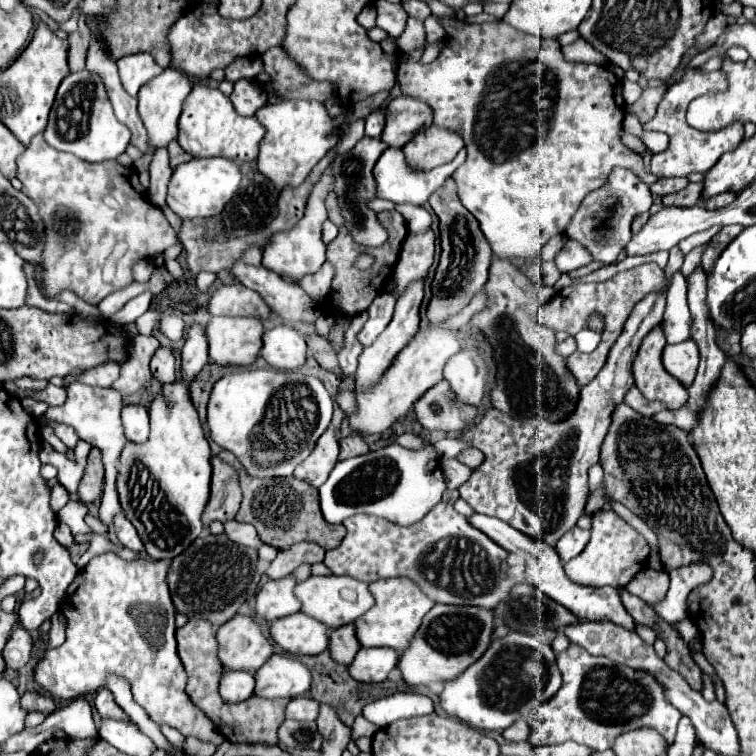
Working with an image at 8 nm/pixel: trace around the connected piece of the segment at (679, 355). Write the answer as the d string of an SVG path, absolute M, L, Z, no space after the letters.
M693 340L681 344L667 344L663 350L663 366L685 388L689 388L689 384L693 384L697 376L697 366L699 366L697 344L693 344Z

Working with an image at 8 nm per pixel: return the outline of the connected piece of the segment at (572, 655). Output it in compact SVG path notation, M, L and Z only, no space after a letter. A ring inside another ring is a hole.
M571 644L557 654L557 666L563 674L563 684L557 696L539 704L527 716L531 726L529 740L533 746L573 740L595 752L605 752L613 748L621 734L639 728L653 728L667 738L675 736L681 712L667 700L665 686L661 686L653 674L633 670L625 664L615 664L609 658L591 656L577 644Z

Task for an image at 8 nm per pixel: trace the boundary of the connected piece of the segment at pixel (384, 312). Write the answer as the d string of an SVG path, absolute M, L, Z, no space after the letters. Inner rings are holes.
M381 294L377 296L377 300L373 300L373 304L367 310L369 318L361 328L361 332L357 334L357 340L361 342L363 348L371 346L373 340L387 328L393 316L393 306L395 306L395 298L391 294Z

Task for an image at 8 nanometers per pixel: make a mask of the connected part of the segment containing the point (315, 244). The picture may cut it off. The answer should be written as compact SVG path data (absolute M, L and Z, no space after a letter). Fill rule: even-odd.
M319 186L311 194L311 202L307 204L305 216L285 232L275 232L269 242L263 248L263 266L277 272L277 274L287 274L295 280L301 280L305 274L313 274L321 268L325 262L325 244L321 240L321 224L327 220L327 210L325 210L325 190Z

